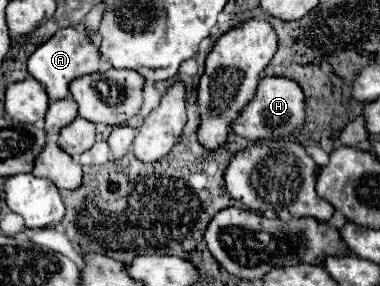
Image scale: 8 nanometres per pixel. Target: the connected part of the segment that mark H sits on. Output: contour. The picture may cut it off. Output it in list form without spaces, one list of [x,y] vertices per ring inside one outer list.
[[[264,76],[258,84],[258,94],[256,98],[240,112],[238,120],[234,120],[232,130],[252,142],[262,142],[262,140],[282,140],[290,138],[296,134],[306,120],[306,100],[302,88],[288,78],[282,76]]]

